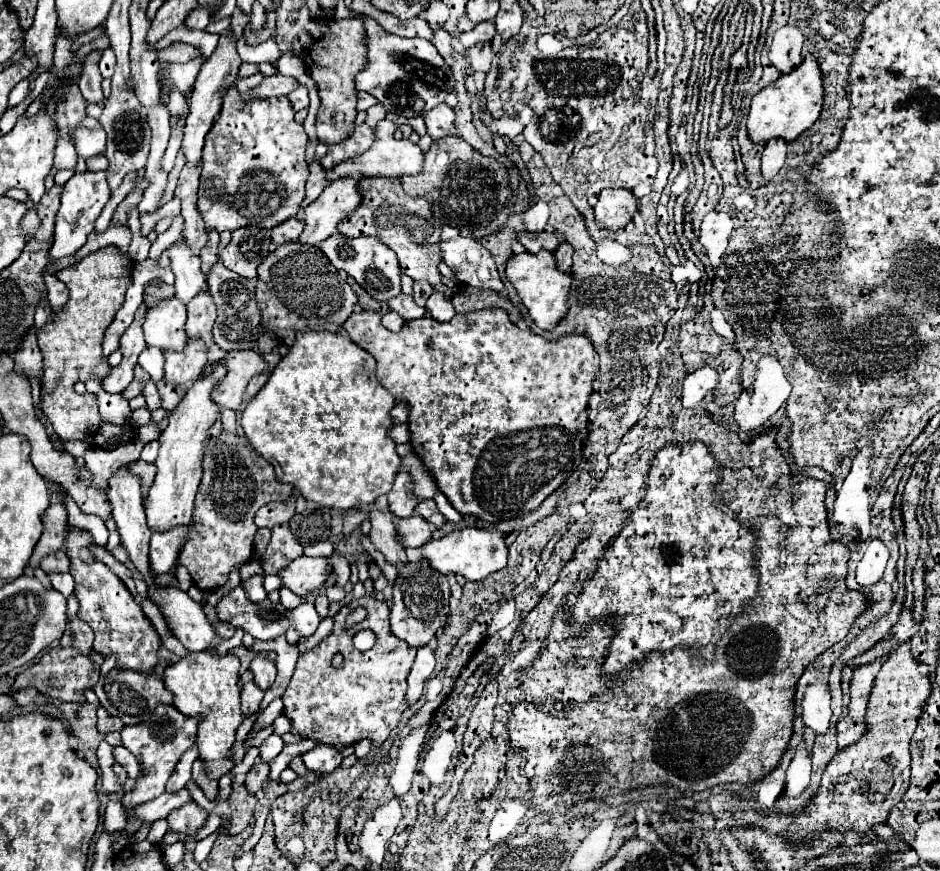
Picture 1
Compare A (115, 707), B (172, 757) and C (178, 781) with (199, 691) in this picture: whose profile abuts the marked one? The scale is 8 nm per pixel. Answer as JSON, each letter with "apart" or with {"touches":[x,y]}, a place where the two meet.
{"A":{"touches":[168,689]},"B":{"touches":[189,716]},"C":{"touches":[198,749]}}

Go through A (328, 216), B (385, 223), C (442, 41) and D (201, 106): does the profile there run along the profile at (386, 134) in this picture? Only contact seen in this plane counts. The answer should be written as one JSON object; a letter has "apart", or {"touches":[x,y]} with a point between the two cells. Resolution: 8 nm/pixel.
{"A":{"touches":[343,177]},"B":{"touches":[379,176]},"C":"apart","D":"apart"}

